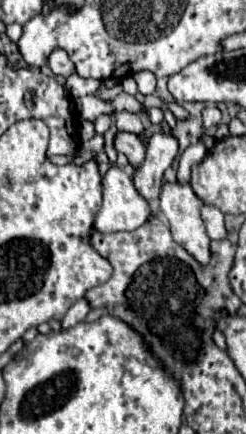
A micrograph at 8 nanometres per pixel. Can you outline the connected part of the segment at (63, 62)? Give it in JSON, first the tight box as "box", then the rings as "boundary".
{"box":[47,50,75,78],"boundary":[[[55,50],[49,56],[47,66],[53,70],[55,76],[63,76],[63,78],[67,78],[67,74],[73,74],[75,72],[75,64],[69,60],[69,56],[67,56],[65,50]]]}

